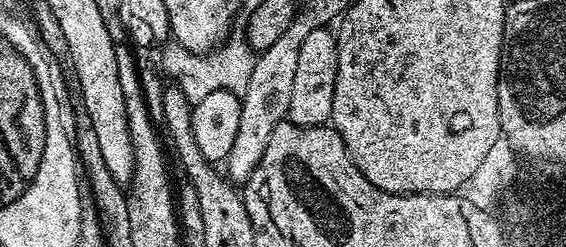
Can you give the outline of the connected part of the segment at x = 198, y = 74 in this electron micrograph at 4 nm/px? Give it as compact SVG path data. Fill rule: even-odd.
M242 38L227 39L214 51L205 54L190 52L176 42L167 43L161 52L163 70L174 79L171 81L186 95L192 106L199 104L203 98L215 93L216 90L228 90L239 94L245 92L248 78L252 78L252 68L256 59L255 50Z

